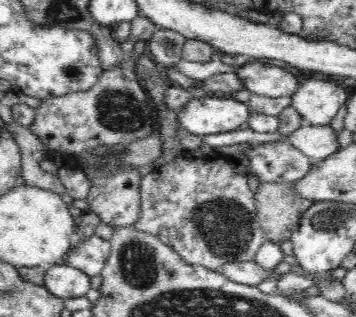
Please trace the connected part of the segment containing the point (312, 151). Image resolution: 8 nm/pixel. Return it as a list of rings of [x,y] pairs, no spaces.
[[[304,123],[287,136],[287,140],[310,159],[323,160],[340,149],[338,135],[331,125],[314,126]]]

